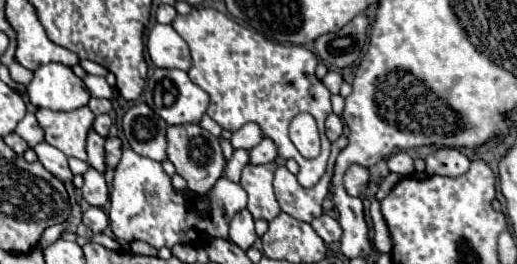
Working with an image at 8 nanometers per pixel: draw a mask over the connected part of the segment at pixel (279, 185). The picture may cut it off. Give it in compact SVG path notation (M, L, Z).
M343 135L333 143L327 171L313 189L301 187L297 183L295 175L287 171L287 167L277 167L273 187L275 187L275 197L277 197L283 213L291 215L297 221L305 221L305 223L311 223L315 217L319 217L323 213L321 201L329 193L329 183L331 183L331 177L333 177L335 159L341 153L341 149L345 149L345 145L347 145L347 137L343 137Z

